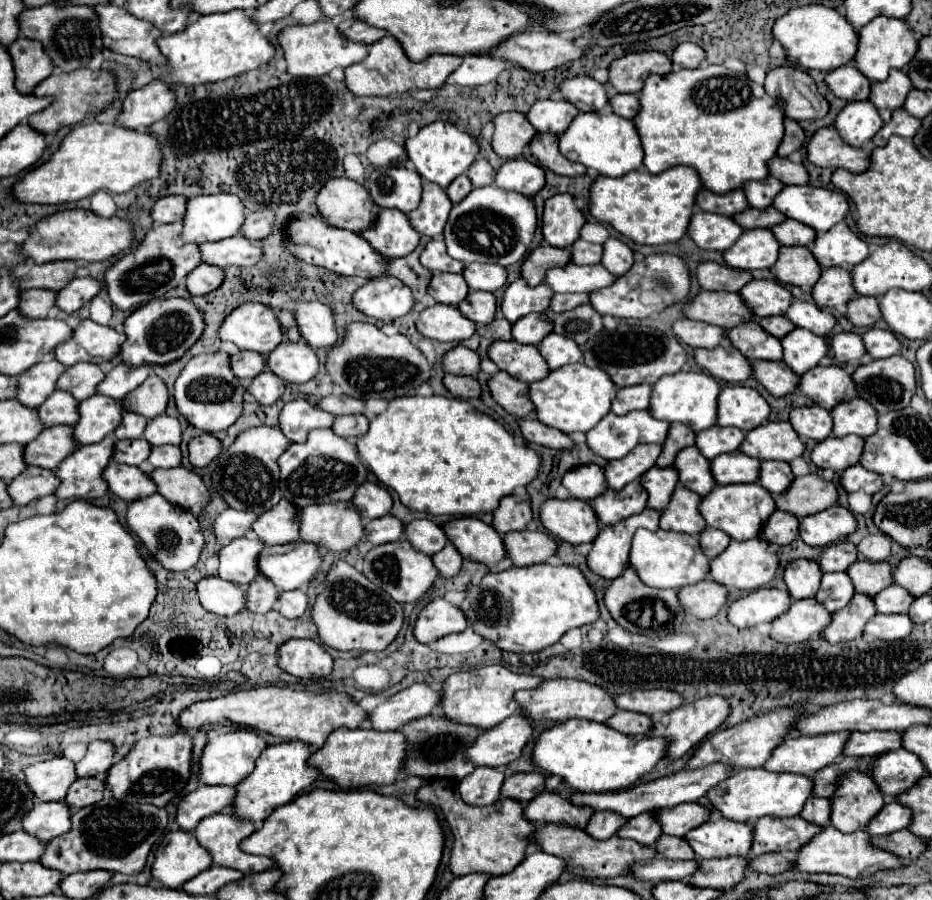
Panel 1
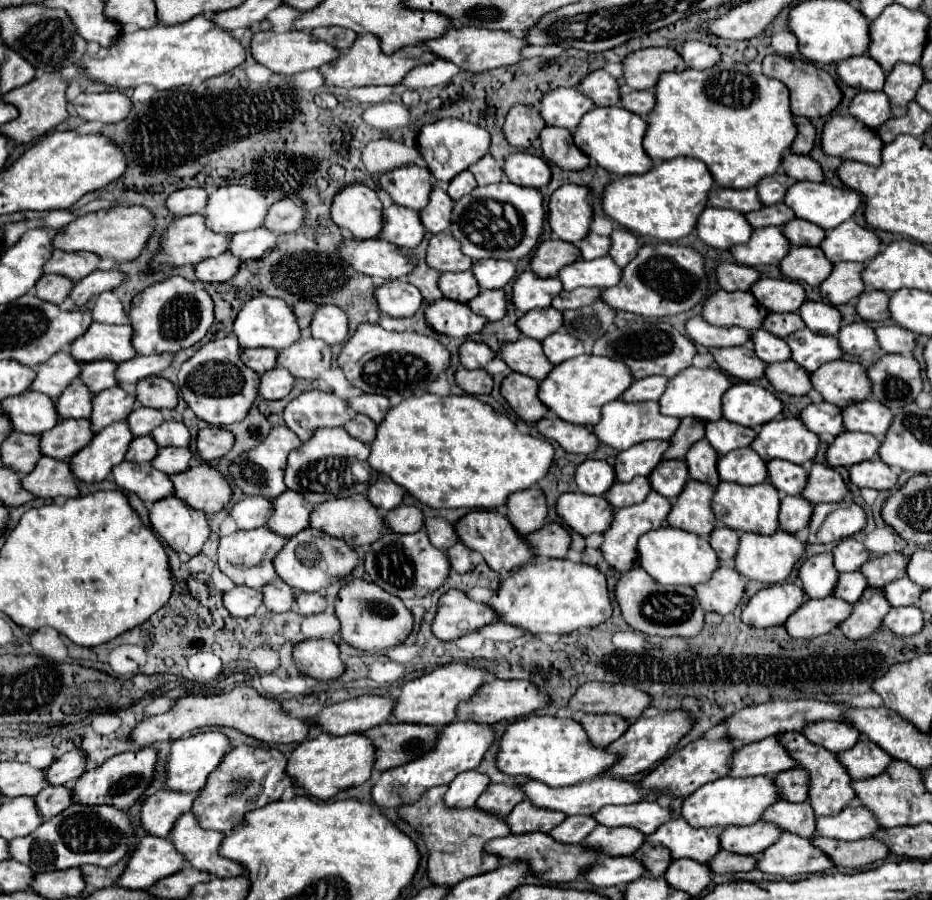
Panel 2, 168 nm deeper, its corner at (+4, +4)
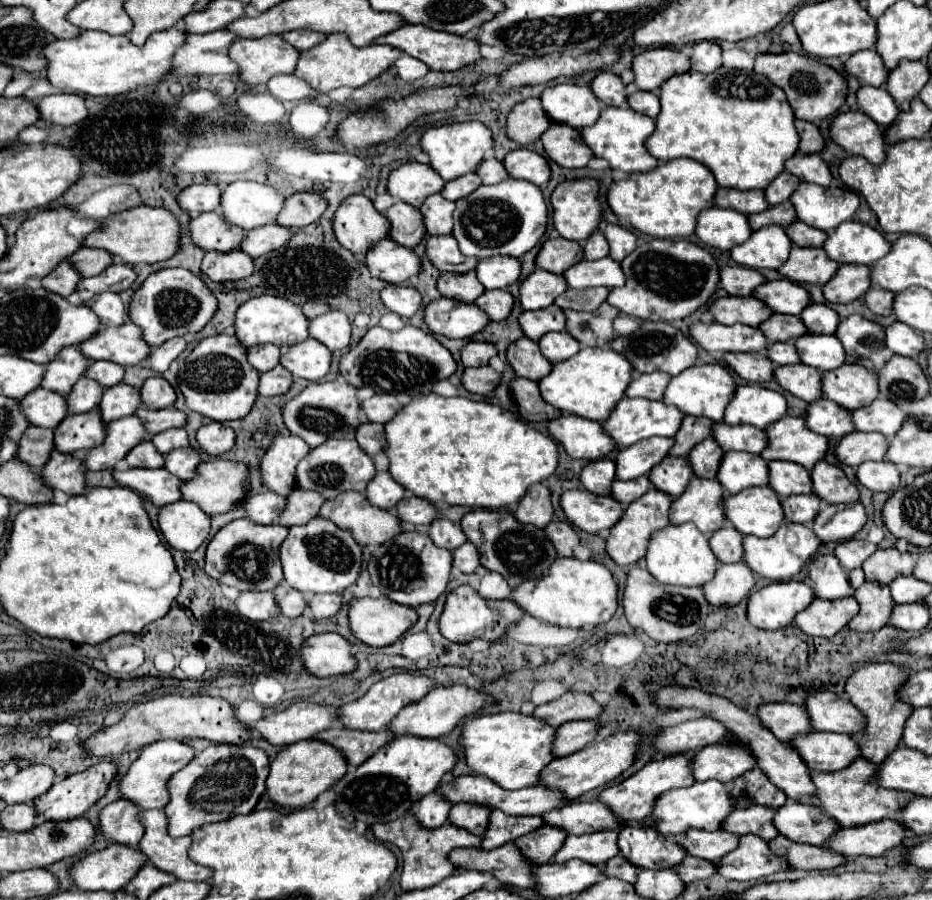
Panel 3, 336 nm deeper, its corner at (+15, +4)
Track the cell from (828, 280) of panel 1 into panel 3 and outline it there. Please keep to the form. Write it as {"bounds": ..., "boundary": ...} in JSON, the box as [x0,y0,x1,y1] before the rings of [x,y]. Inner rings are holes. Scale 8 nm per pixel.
{"bounds":[823,264,871,304],"boundary":[[[841,264],[833,280],[823,286],[825,300],[847,304],[861,298],[871,286],[869,270],[871,268],[863,264]]]}

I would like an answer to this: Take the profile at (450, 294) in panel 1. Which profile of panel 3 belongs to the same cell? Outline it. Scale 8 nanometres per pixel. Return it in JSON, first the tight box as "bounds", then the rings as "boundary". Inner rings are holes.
{"bounds":[437,272,485,302],"boundary":[[[473,272],[467,274],[441,274],[437,280],[437,290],[445,298],[453,298],[459,302],[475,302],[485,288],[481,282],[477,282],[477,276]]]}

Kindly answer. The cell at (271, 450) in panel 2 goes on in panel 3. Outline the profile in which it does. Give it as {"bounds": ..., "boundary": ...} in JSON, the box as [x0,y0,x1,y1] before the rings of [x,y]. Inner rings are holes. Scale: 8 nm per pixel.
{"bounds":[259,434,311,496],"boundary":[[[293,434],[275,436],[259,464],[261,484],[279,496],[289,494],[289,490],[293,490],[293,470],[309,450],[311,448]]]}

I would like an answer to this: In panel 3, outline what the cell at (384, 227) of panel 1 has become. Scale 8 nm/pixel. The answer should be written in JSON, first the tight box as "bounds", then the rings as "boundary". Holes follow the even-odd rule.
{"bounds":[381,202,425,248],"boundary":[[[395,202],[391,208],[387,208],[381,214],[391,224],[389,238],[395,240],[397,244],[413,248],[425,236],[425,226],[421,222],[421,214],[417,208],[405,204],[405,202]]]}

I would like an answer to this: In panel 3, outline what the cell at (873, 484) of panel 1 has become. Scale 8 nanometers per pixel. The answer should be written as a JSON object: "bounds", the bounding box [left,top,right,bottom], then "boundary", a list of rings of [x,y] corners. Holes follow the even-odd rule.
{"bounds":[857,460,899,492],"boundary":[[[887,460],[865,462],[857,468],[857,480],[871,492],[895,492],[899,488],[899,470]]]}

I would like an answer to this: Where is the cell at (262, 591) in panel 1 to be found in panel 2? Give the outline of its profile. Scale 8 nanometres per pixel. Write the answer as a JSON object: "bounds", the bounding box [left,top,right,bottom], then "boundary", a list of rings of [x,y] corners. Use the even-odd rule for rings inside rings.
{"bounds":[264,578,296,612],"boundary":[[[276,578],[264,588],[264,606],[272,612],[288,612],[294,608],[296,590],[290,588],[284,580]]]}

